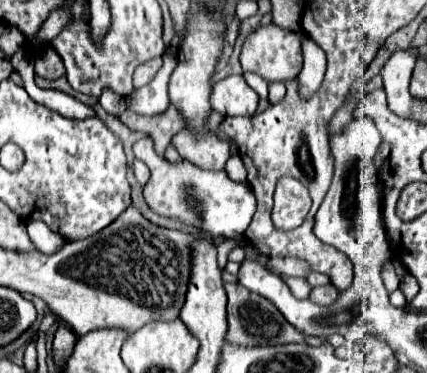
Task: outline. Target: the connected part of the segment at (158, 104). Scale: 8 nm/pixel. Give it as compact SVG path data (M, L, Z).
M167 49L163 55L163 67L159 69L157 77L145 85L145 89L135 89L125 101L127 109L139 113L139 115L161 115L169 107L169 93L167 93L167 83L169 83L169 73L173 73L173 65L177 65L177 49Z

